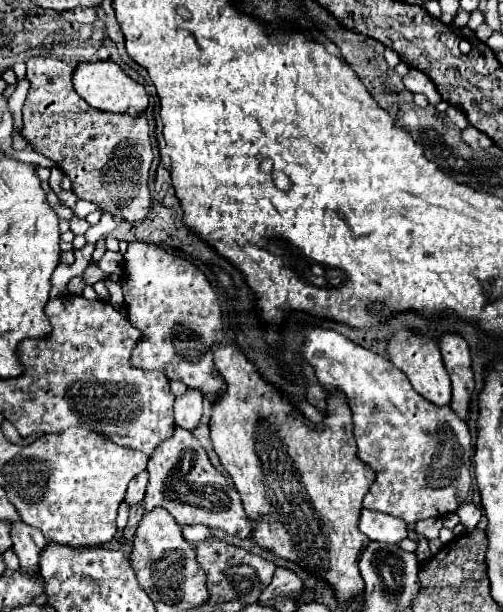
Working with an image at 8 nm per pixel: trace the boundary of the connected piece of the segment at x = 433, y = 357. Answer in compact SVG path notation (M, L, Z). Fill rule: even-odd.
M402 329L396 337L390 339L388 343L388 359L406 373L406 377L410 379L412 387L416 393L420 393L424 399L428 399L434 405L450 405L450 397L452 397L452 387L450 387L450 377L448 371L444 369L442 357L440 357L440 349L436 345L436 341L432 341L430 337L422 337L416 333L410 333L406 329Z

